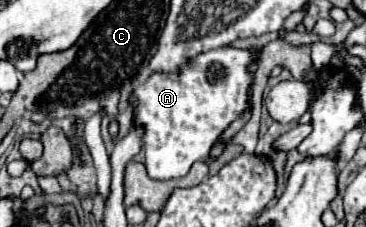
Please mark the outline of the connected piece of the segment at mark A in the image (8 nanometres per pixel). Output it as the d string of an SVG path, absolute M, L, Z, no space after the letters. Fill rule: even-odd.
M221 47L197 55L189 63L185 63L179 73L153 73L147 77L145 83L135 87L131 105L135 111L135 121L139 121L145 127L145 167L151 179L165 181L183 177L195 161L207 159L209 149L213 147L221 131L225 131L227 125L247 109L247 89L251 83L247 75L247 65L251 63L251 59L253 53L247 49Z

